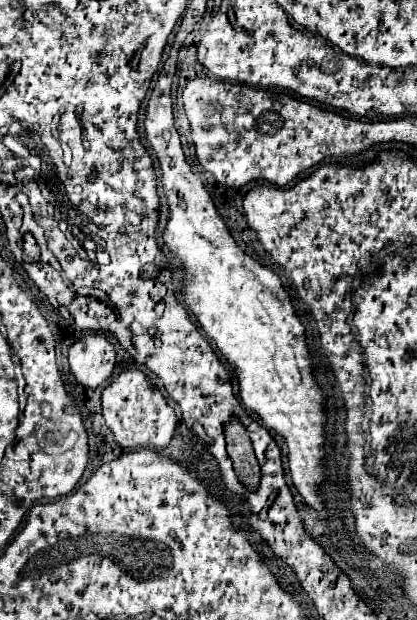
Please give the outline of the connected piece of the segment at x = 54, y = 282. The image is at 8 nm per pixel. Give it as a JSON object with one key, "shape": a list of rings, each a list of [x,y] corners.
{"shape":[[[21,261],[21,265],[48,301],[54,307],[58,307],[57,295],[66,287],[59,272],[51,265],[41,265],[39,261]]]}

